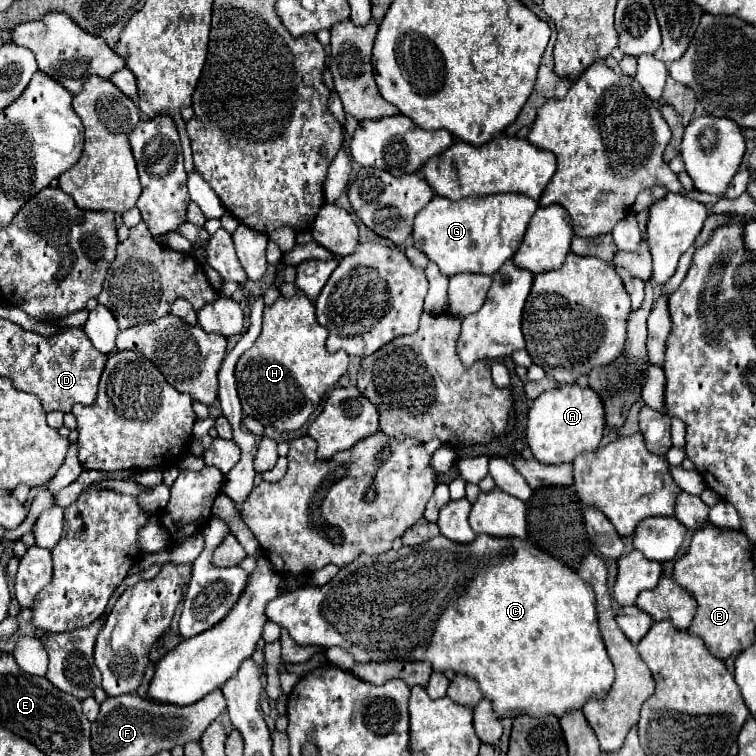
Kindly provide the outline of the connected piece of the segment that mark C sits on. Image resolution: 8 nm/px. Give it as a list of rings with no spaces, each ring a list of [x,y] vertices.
[[[442,534],[424,542],[422,546],[402,546],[400,550],[388,550],[378,556],[358,556],[352,564],[340,568],[340,572],[324,586],[300,586],[292,592],[284,592],[276,600],[272,600],[266,606],[268,620],[276,622],[280,628],[286,628],[288,634],[298,642],[300,646],[318,646],[318,648],[344,648],[354,656],[358,664],[366,662],[388,662],[388,660],[402,660],[402,662],[430,662],[434,672],[448,672],[464,674],[478,682],[480,692],[486,700],[492,702],[492,710],[496,716],[562,716],[568,710],[578,710],[584,706],[584,702],[592,696],[604,698],[614,682],[614,666],[612,660],[606,654],[600,630],[598,630],[598,616],[596,616],[596,604],[594,604],[594,592],[592,586],[586,584],[576,572],[572,572],[568,566],[558,562],[556,558],[548,556],[540,548],[536,548],[528,540],[518,538],[494,538],[494,536],[478,536],[472,544],[456,544]]]

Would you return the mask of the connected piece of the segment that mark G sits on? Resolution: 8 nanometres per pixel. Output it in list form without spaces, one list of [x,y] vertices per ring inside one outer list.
[[[492,194],[492,196],[474,196],[474,198],[462,198],[462,200],[448,200],[442,196],[434,196],[432,202],[422,208],[414,220],[414,244],[420,248],[442,274],[454,276],[454,274],[494,274],[500,270],[500,266],[514,256],[518,250],[524,232],[528,228],[530,218],[534,216],[538,208],[538,202],[534,202],[528,196],[522,194]]]

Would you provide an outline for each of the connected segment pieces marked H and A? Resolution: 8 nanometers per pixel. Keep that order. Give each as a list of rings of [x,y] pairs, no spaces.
[[[296,292],[290,298],[280,296],[272,306],[266,306],[262,334],[258,336],[256,344],[248,352],[244,352],[244,356],[240,356],[236,364],[236,382],[242,402],[242,414],[260,420],[264,426],[274,426],[278,430],[298,430],[316,410],[326,390],[334,386],[348,368],[348,354],[330,354],[326,350],[326,338],[328,330],[318,324],[314,304],[302,292]]]
[[[566,384],[554,390],[546,390],[534,400],[528,412],[526,440],[538,462],[562,464],[562,462],[572,462],[582,452],[596,450],[602,440],[604,428],[606,428],[606,418],[600,394],[596,394],[588,386],[582,388],[578,384]]]

